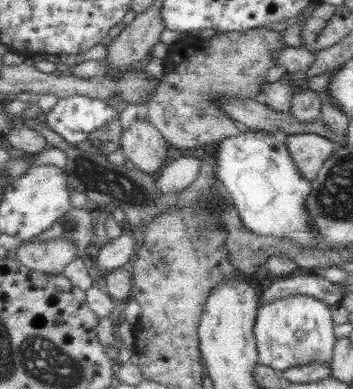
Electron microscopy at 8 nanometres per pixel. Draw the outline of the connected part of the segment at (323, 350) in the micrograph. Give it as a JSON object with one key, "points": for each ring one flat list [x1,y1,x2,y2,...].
{"points":[[298,294,270,301,270,304,258,309,253,328,259,363,280,372,292,366,306,366,317,361,331,363,337,340,334,326,329,307,315,297]]}

